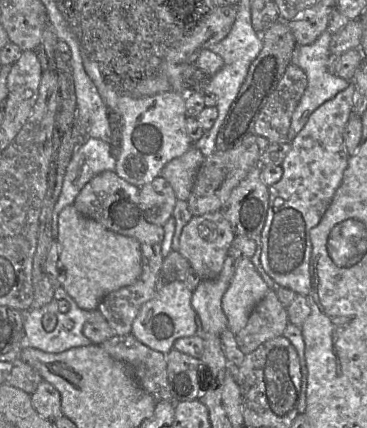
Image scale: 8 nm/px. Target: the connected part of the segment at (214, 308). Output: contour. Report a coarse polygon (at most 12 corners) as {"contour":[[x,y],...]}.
{"contour":[[201,280],[192,292],[198,334],[228,329],[222,298],[229,283]]}

